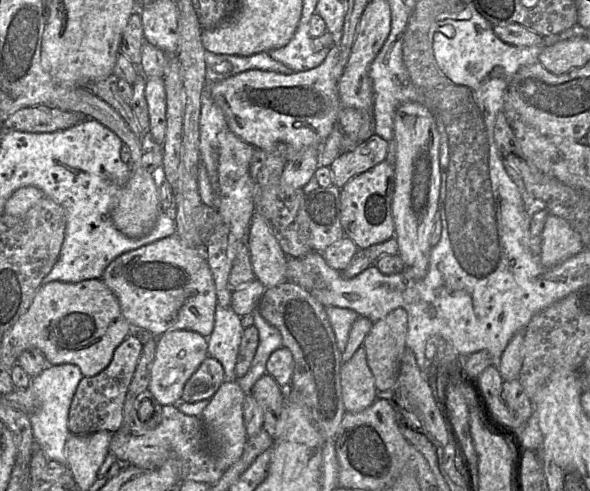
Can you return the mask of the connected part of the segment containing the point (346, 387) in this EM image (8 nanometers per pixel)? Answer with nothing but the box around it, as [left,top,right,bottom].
[340,346,377,412]

